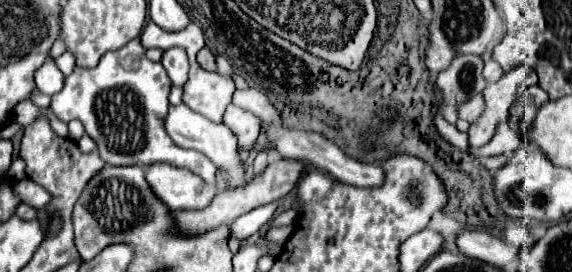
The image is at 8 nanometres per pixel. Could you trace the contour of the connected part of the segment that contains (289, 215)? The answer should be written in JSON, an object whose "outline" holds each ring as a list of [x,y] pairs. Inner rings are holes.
{"outline":[[[285,210],[285,212],[277,214],[277,216],[271,220],[271,224],[267,226],[267,230],[269,230],[269,228],[277,228],[277,226],[293,226],[295,220],[297,220],[297,210]]]}

